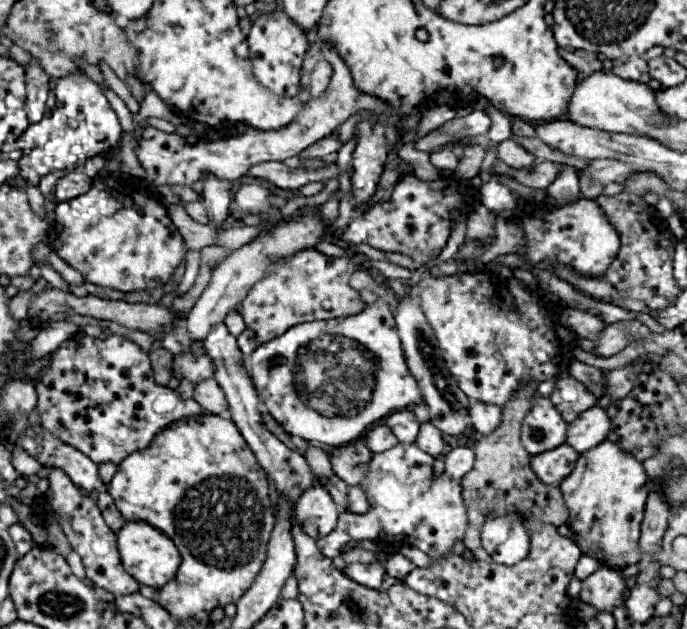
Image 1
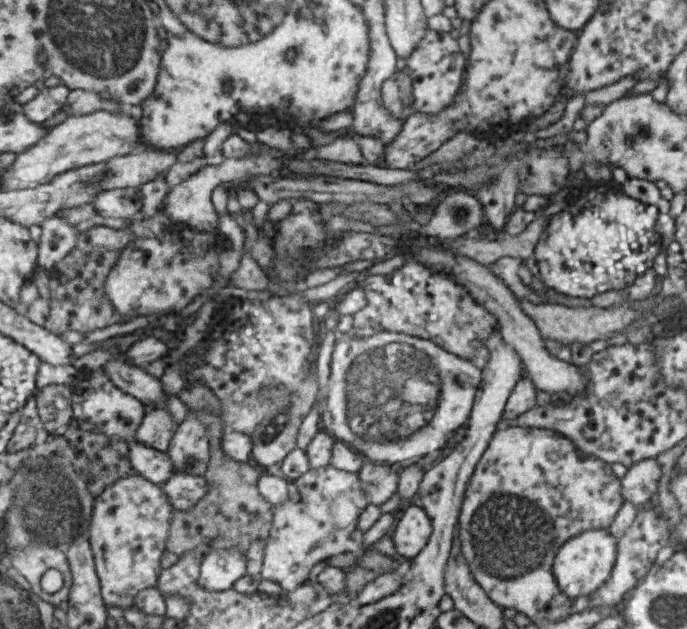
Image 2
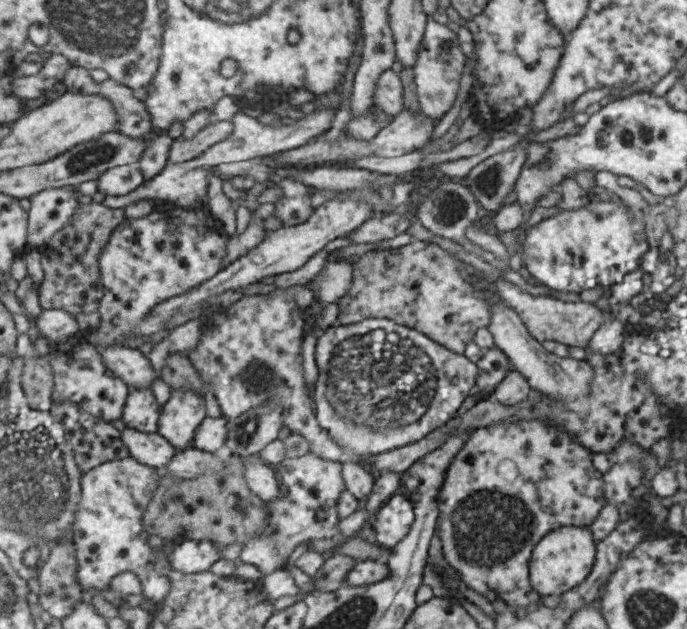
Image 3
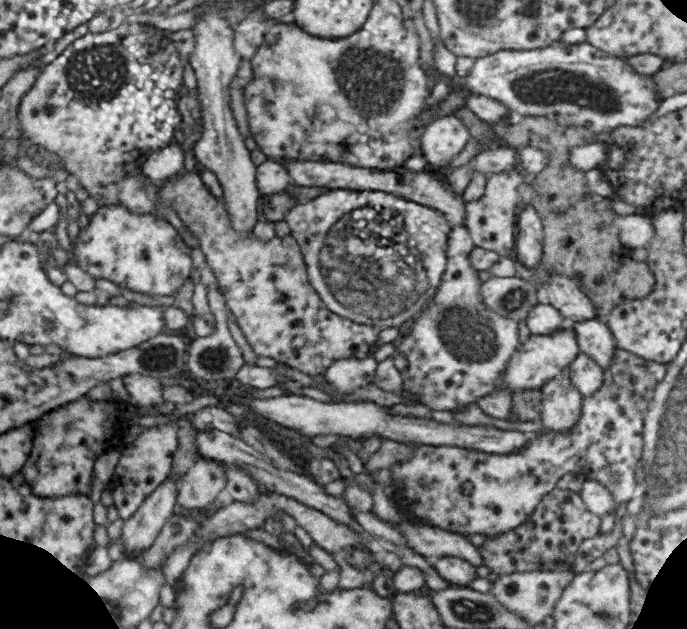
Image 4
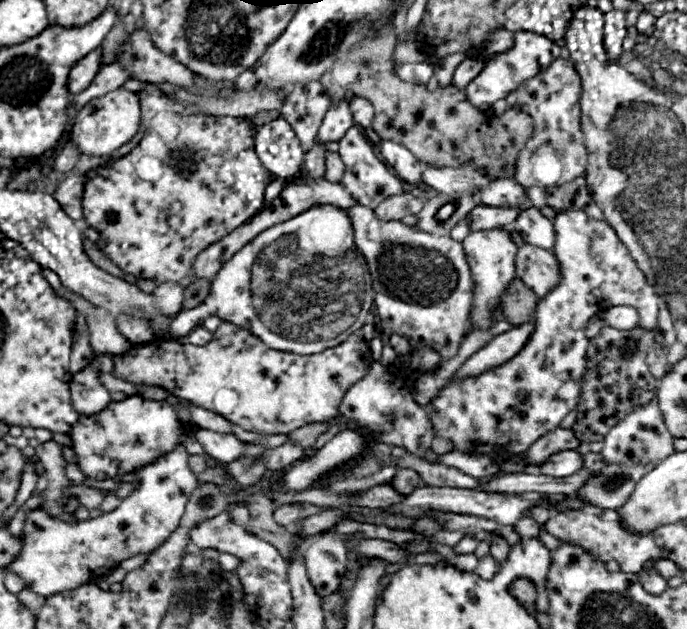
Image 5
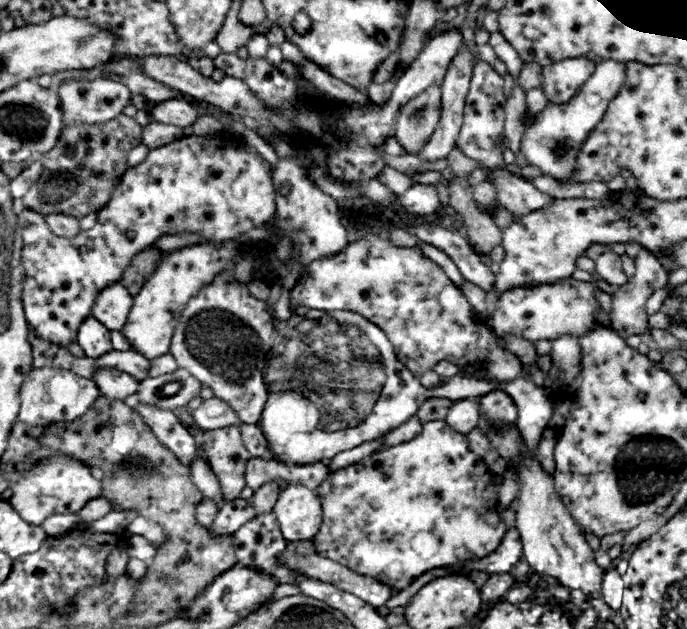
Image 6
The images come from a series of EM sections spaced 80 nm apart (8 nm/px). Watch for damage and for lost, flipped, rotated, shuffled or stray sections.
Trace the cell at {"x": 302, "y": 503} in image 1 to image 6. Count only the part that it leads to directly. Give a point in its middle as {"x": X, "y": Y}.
{"x": 297, "y": 511}

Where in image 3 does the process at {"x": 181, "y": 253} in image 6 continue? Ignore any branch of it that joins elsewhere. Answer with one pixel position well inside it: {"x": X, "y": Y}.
{"x": 183, "y": 410}

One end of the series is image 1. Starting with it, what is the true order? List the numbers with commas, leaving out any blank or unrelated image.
1, 2, 3, 4, 5, 6

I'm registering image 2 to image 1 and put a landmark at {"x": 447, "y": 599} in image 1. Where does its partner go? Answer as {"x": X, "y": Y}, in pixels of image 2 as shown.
{"x": 291, "y": 622}

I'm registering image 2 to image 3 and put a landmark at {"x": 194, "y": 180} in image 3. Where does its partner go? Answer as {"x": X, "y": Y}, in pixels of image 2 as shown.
{"x": 200, "y": 198}

